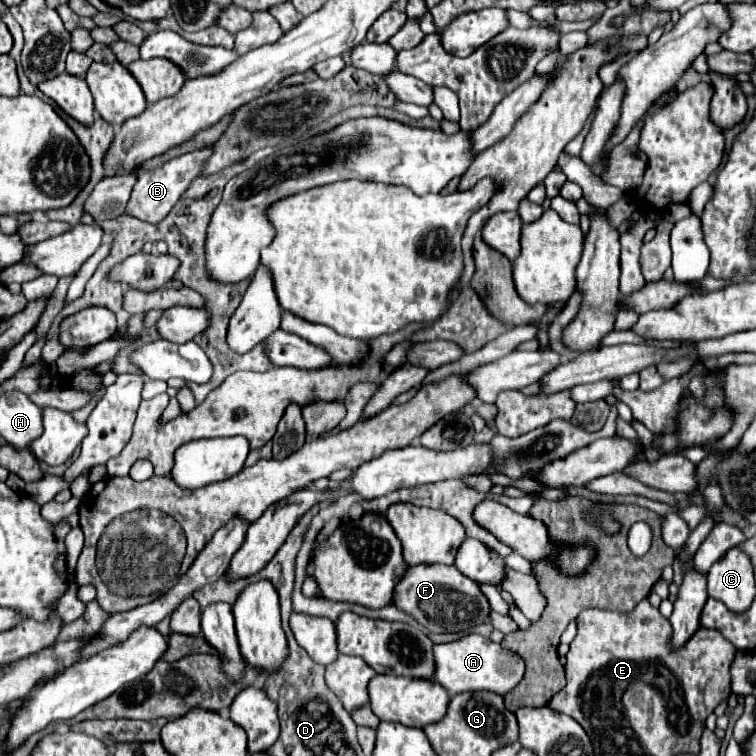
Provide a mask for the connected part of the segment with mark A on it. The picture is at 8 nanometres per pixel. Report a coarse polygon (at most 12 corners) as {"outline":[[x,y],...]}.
{"outline":[[470,633],[434,645],[436,681],[450,695],[520,683],[516,653]]}

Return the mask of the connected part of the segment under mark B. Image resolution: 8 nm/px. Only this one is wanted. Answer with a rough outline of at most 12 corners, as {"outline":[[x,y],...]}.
{"outline":[[192,151],[138,179],[126,213],[160,223],[202,173],[208,153]]}

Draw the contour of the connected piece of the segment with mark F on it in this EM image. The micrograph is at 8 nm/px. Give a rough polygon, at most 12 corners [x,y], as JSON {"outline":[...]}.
{"outline":[[414,565],[392,603],[432,633],[486,623],[490,605],[454,565]]}

